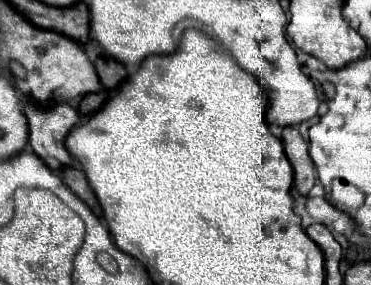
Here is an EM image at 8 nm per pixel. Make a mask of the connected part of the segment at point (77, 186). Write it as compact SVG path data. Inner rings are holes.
M68 167L68 169L64 169L64 173L62 173L62 179L64 179L64 183L92 209L92 213L96 213L96 217L98 219L102 219L102 209L100 209L100 203L98 203L98 199L96 199L96 195L94 195L94 191L90 189L90 185L88 185L88 179L86 179L86 175L80 171L80 169L74 169L74 167Z

